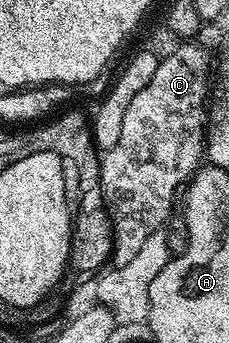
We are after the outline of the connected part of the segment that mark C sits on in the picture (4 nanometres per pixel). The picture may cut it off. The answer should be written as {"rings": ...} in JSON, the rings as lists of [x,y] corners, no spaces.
{"rings":[[[185,40],[175,48],[175,52],[171,52],[171,56],[160,59],[155,68],[155,76],[151,76],[151,81],[149,81],[131,100],[131,105],[128,106],[127,113],[123,116],[123,129],[121,136],[119,136],[119,141],[115,143],[115,148],[104,151],[104,153],[100,155],[102,196],[105,199],[105,207],[109,212],[109,218],[113,226],[113,250],[111,257],[113,266],[122,266],[123,264],[129,263],[130,260],[139,253],[139,248],[143,248],[144,242],[146,242],[152,234],[158,233],[158,231],[168,223],[171,215],[174,213],[173,197],[176,196],[177,189],[179,189],[179,194],[182,187],[188,183],[198,167],[202,165],[205,152],[205,135],[207,133],[207,99],[211,94],[211,66],[209,70],[209,54],[210,51],[196,41]]]}

